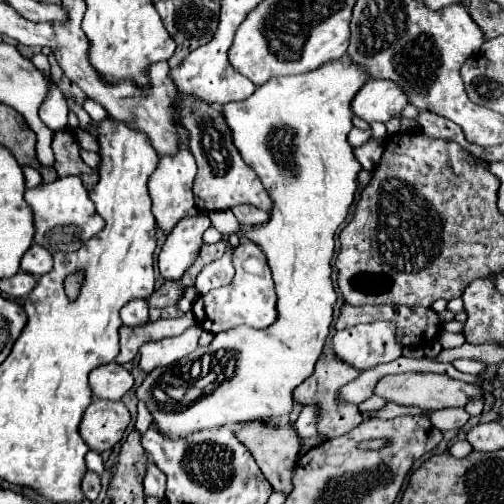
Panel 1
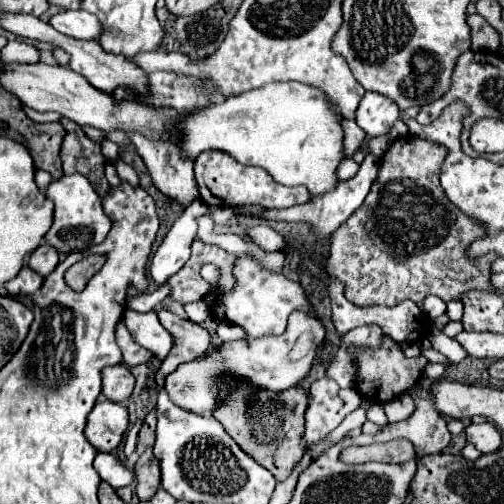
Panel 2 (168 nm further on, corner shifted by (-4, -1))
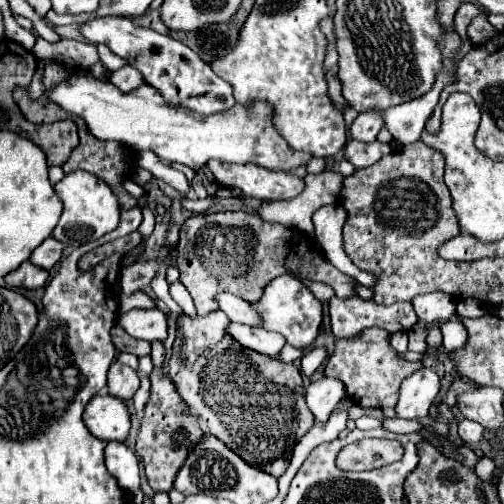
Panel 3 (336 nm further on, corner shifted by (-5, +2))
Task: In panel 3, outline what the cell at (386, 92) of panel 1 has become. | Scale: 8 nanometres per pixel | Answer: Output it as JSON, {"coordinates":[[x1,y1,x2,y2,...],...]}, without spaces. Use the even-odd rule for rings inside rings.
{"coordinates":[[378,111,360,113,350,127,350,137,356,141,362,141,362,143,376,141,378,131,382,129,382,121,378,121,378,115,380,115]]}

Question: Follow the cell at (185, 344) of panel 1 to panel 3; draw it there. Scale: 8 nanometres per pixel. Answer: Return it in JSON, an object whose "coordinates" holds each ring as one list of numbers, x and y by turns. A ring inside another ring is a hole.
{"coordinates":[[132,309,120,315,120,325,136,339,164,341,166,339,166,315,160,309]]}

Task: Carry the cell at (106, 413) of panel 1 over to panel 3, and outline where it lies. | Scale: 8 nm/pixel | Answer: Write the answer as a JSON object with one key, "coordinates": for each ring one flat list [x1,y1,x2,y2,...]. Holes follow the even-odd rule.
{"coordinates":[[94,395,84,409,84,423,102,441,124,441,130,431,130,413,122,399]]}

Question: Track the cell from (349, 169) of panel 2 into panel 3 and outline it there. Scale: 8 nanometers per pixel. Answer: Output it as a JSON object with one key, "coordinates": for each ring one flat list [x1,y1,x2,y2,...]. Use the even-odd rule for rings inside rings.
{"coordinates":[[322,171,318,175,306,175,304,183,306,187,298,197,290,201,270,201,262,205,258,213,266,221,278,221,282,225,290,225,314,239,312,213,338,199,338,191,342,187,342,175,334,171]]}

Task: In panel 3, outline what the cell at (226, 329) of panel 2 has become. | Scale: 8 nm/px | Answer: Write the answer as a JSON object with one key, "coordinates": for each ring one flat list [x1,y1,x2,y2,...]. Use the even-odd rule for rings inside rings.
{"coordinates":[[230,323,230,335,240,341,240,345,246,345,248,349,254,349,258,353,270,355,270,357,278,357,286,339,274,331,266,331,266,329,254,329,248,325,238,325,238,323]]}

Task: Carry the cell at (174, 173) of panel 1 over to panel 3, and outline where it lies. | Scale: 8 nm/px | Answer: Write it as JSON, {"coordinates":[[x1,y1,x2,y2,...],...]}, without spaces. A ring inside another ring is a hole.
{"coordinates":[[124,65,122,69,118,69,118,71,114,71,114,73,110,75,110,83,114,83,114,85,116,85,118,89,122,89,122,91,130,91,130,89,142,85,144,81,142,81,142,75,140,75,134,67]]}

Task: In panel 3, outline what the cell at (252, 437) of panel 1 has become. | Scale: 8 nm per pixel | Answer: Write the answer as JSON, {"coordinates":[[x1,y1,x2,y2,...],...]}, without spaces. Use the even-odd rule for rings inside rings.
{"coordinates":[[222,311,206,317,182,315,168,361,168,375,182,401,206,421,210,435,238,453,248,465,278,479,290,465,294,445,314,425,314,415,304,399,302,375,290,363,242,347,226,333,228,325,230,319]]}

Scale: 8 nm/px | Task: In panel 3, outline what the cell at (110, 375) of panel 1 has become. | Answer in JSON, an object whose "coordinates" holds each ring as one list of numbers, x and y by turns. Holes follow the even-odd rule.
{"coordinates":[[114,361,110,365,110,371,108,371,108,391,110,391,110,395,114,395,122,401,128,401,128,399,134,397,138,387,140,387,140,379,138,379,138,373,132,367,122,365,118,361]]}

